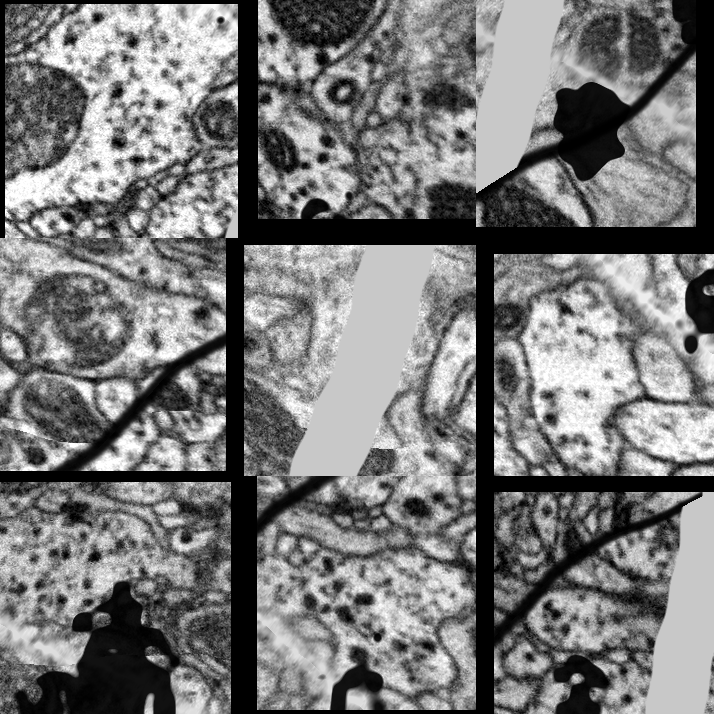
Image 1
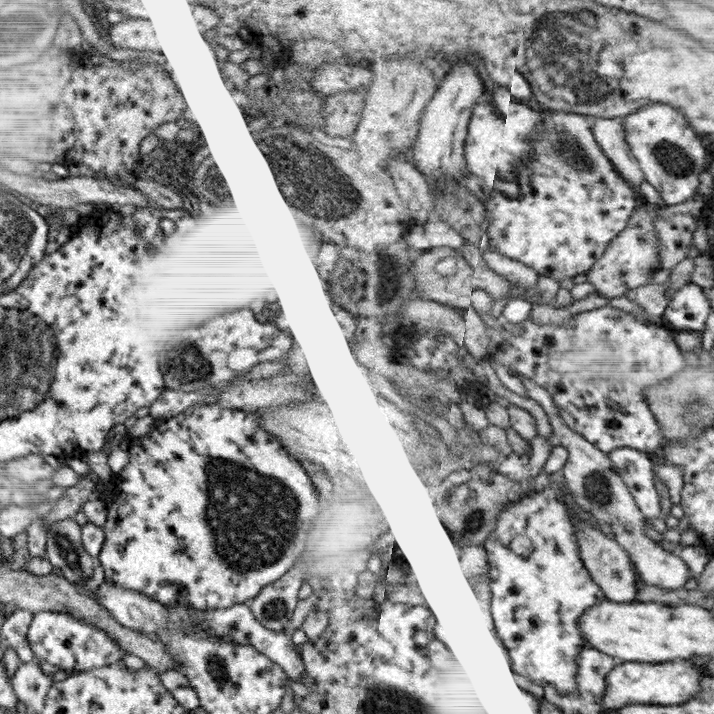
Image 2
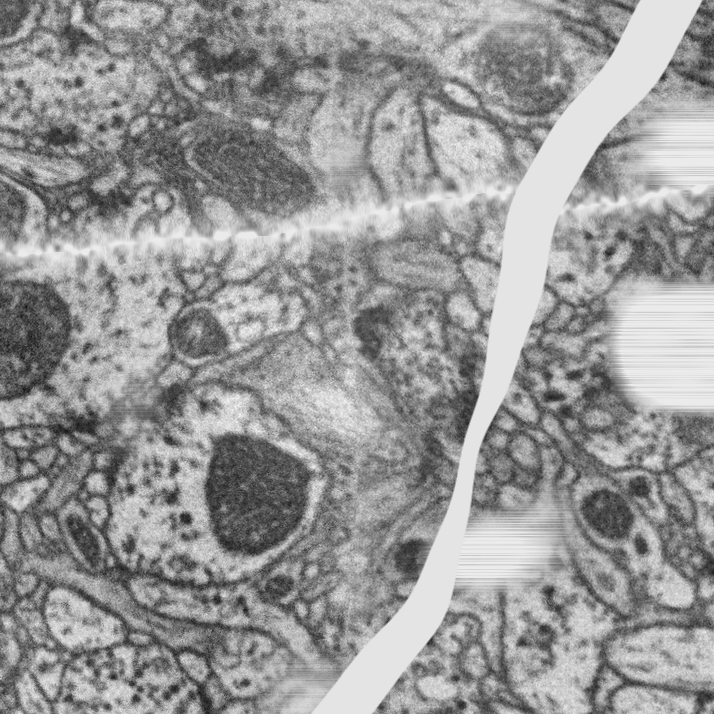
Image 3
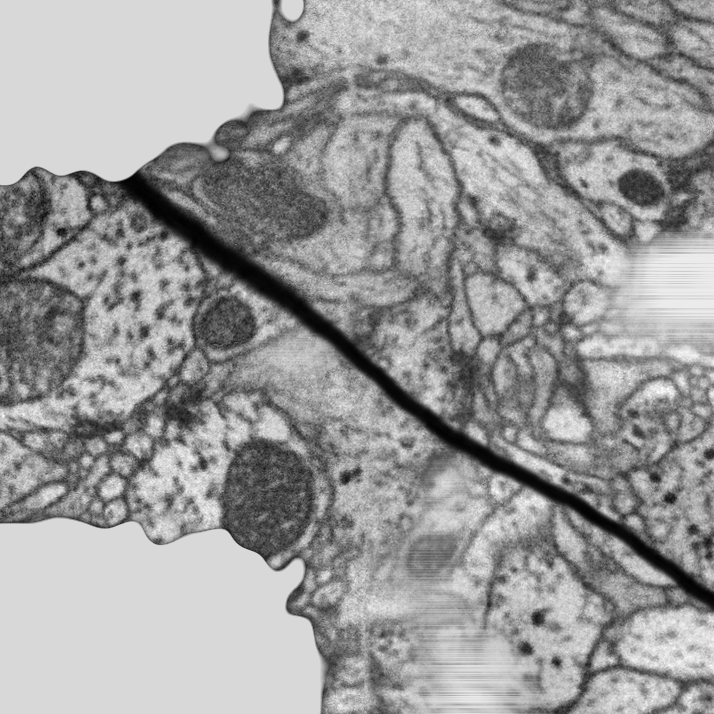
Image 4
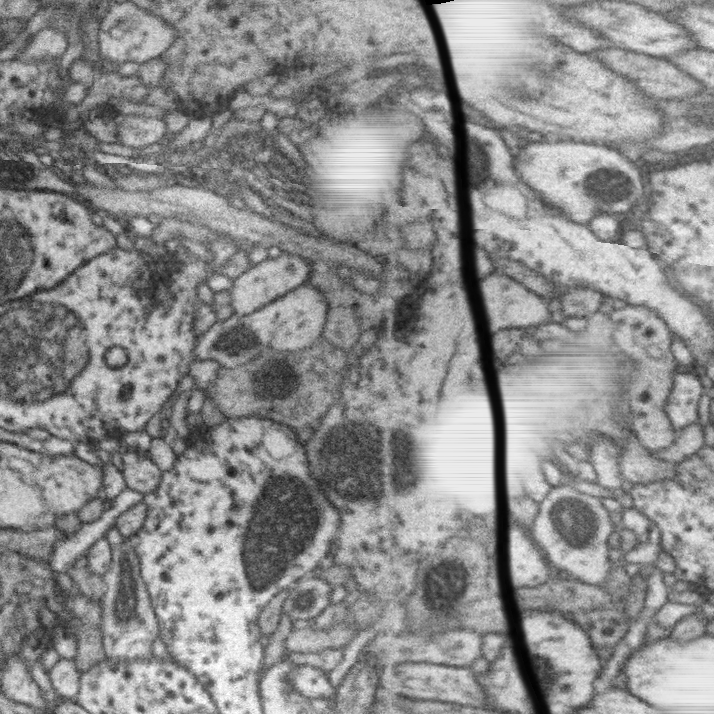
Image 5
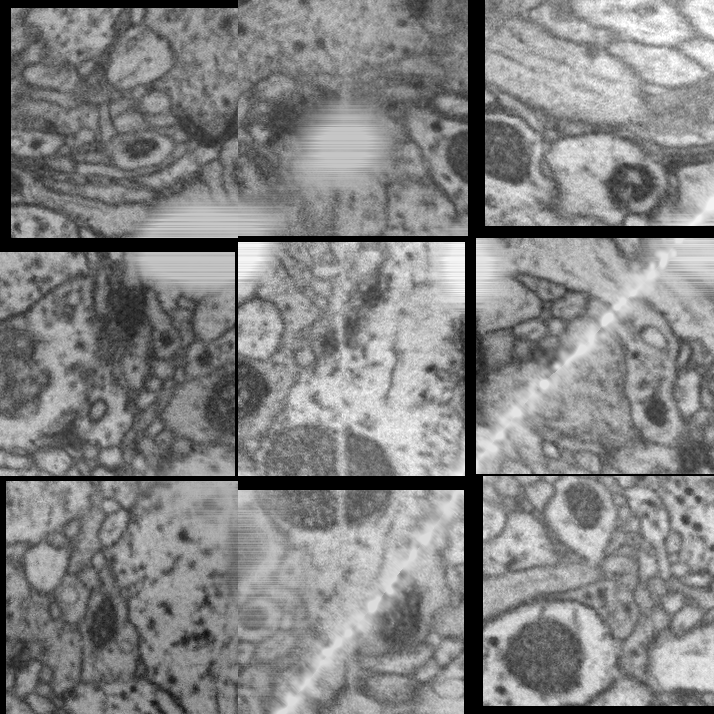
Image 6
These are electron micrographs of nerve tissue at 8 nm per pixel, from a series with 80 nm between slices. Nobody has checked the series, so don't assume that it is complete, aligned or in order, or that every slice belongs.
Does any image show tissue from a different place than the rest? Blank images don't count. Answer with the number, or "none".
none

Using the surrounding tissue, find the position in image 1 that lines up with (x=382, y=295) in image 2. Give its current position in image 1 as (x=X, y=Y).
(x=635, y=60)

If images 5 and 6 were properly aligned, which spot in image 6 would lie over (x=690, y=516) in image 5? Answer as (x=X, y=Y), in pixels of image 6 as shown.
(x=696, y=497)

